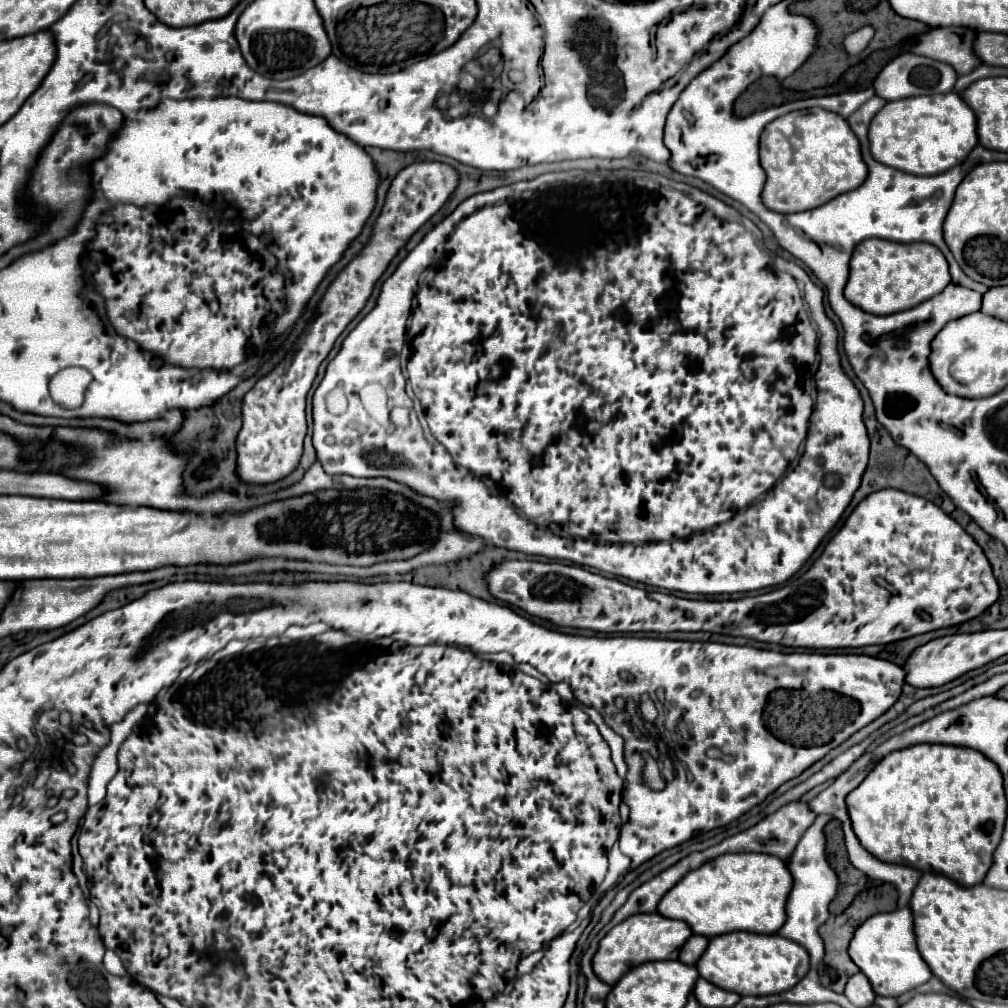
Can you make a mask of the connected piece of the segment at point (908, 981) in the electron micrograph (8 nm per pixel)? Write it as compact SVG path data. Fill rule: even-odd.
M909 907L891 913L877 913L869 917L865 923L861 923L851 939L849 957L867 975L877 995L899 997L901 993L911 991L933 977L923 957L917 953L913 937L913 913Z

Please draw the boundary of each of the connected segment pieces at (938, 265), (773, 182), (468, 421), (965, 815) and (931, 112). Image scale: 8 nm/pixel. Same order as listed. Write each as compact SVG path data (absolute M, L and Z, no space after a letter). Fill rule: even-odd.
M887 239L861 241L849 263L845 297L859 309L873 315L891 315L915 307L951 283L945 255L931 243L897 243Z
M869 87L869 89L863 89L863 91L839 93L835 97L811 97L811 99L805 99L805 101L793 101L793 103L799 103L797 105L799 109L809 109L809 107L817 107L817 109L811 109L811 111L793 109L793 113L787 113L787 115L771 121L765 127L765 131L761 133L761 151L759 153L761 153L761 165L767 173L763 203L771 211L779 211L779 213L807 211L807 209L813 209L813 207L819 207L819 205L831 201L833 197L837 197L841 193L857 189L865 181L867 165L861 157L861 151L859 151L861 145L859 145L855 133L851 131L851 127L847 123L847 117L851 113L855 113L873 95L875 93L871 93L871 87Z
M581 157L537 163L557 167L543 169L533 181L505 185L505 201L499 203L497 189L471 195L435 225L383 283L373 311L367 313L345 337L339 355L327 365L325 377L313 395L313 447L317 459L329 475L389 477L439 501L457 501L455 525L497 547L573 561L617 577L683 593L747 593L781 585L805 565L823 537L837 525L851 503L855 489L861 485L861 473L865 473L869 461L863 401L841 367L837 329L823 311L823 291L794 261L770 252L763 244L757 246L757 239L763 239L762 234L755 234L762 233L760 229L723 201L701 191L703 203L697 203L689 193L677 191L677 187L665 183L674 180L659 174L646 173L648 177L637 177L629 169L596 171L601 170L595 165L597 161L621 159L625 157ZM414 297L417 307L407 331L407 317ZM406 334L411 351L407 361L409 381L415 397L425 409L431 435L439 443L429 443L423 437L423 428L413 411L411 399L407 397L406 380L401 373L401 349ZM813 385L816 385L817 398L811 414ZM805 437L801 465L785 475ZM827 473L841 475L841 485L825 485L823 477Z
M911 745L883 757L865 781L847 795L853 831L861 845L877 859L899 863L921 873L941 873L963 887L983 883L993 853L1001 841L1007 813L1003 775L983 753L955 745Z
M955 91L945 95L941 93L941 95L919 95L919 97L899 99L887 103L873 117L869 127L869 141L871 141L873 157L883 165L889 165L893 169L903 169L905 173L913 173L913 175L939 175L965 161L965 157L973 151L973 147L979 145L977 117L973 109L963 101L963 97Z

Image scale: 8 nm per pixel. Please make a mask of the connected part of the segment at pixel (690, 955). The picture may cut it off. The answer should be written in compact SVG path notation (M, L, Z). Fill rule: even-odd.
M691 935L685 945L681 947L681 953L679 953L679 961L681 963L687 963L687 965L695 965L695 961L701 957L701 953L705 951L709 939L707 937L701 937L701 935Z

